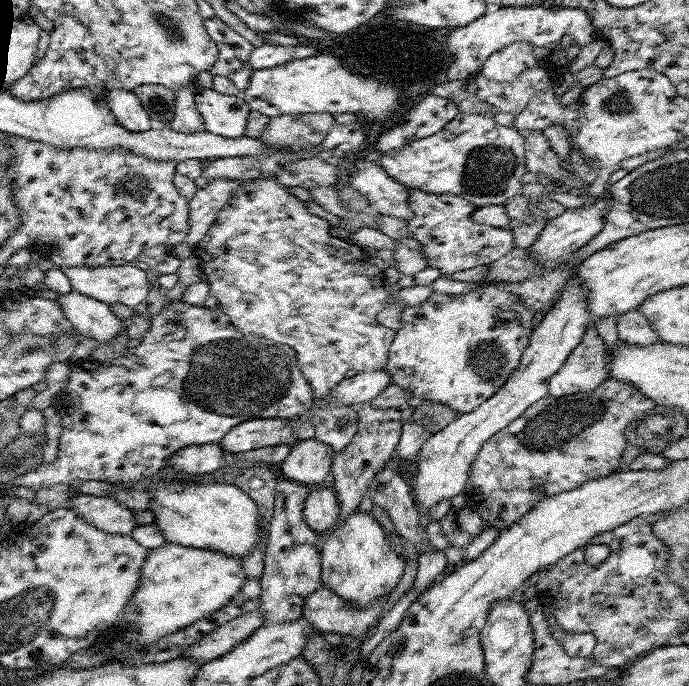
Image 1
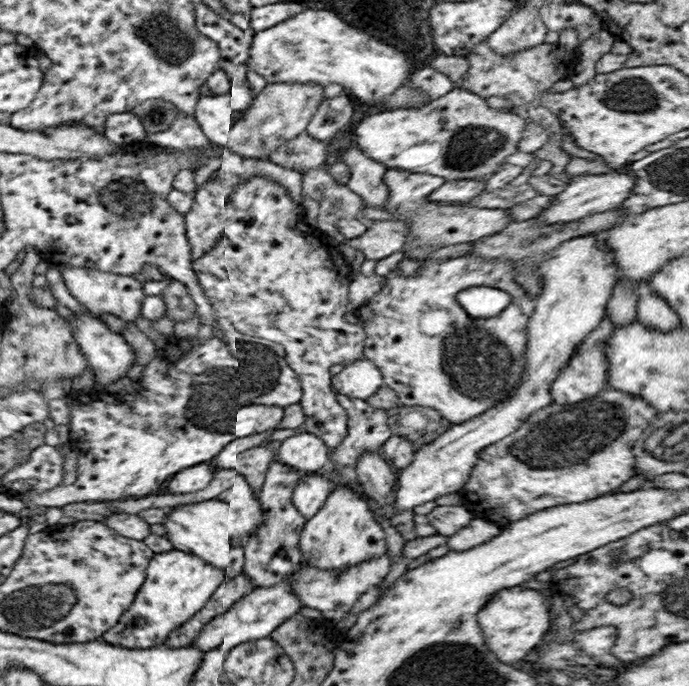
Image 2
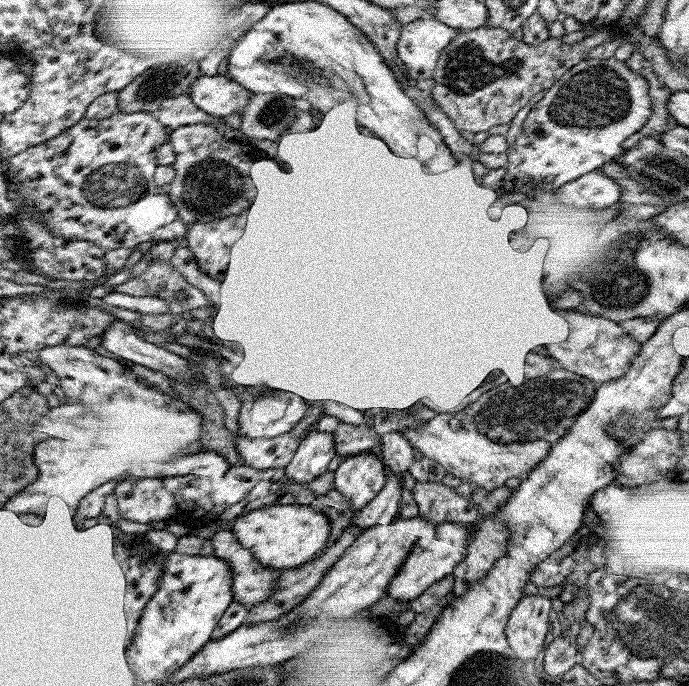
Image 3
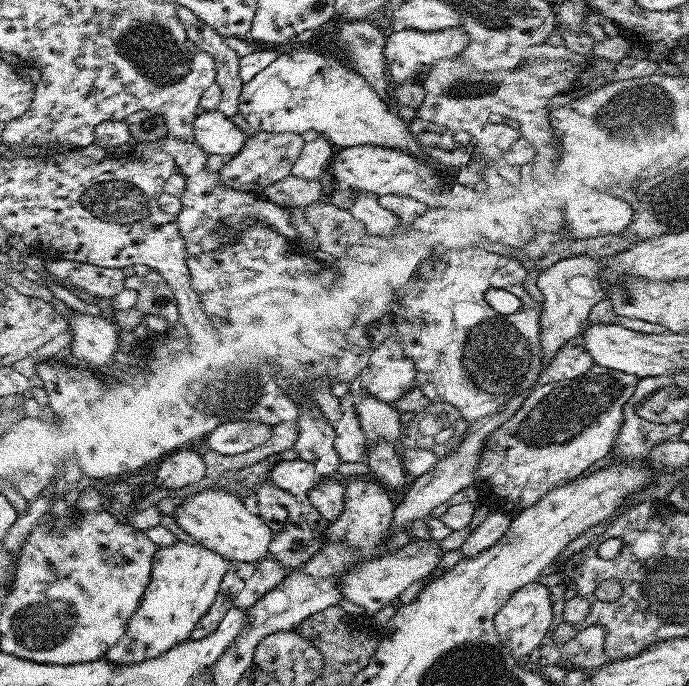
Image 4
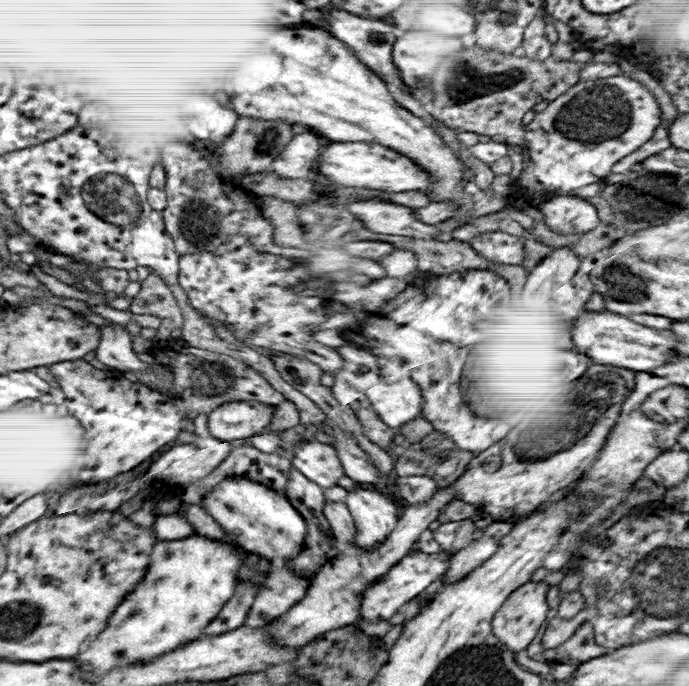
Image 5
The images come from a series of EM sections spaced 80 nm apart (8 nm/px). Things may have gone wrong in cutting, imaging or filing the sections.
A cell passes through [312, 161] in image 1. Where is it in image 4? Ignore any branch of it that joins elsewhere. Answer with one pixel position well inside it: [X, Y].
[291, 192]

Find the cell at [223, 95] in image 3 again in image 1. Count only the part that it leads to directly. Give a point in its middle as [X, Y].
[226, 115]

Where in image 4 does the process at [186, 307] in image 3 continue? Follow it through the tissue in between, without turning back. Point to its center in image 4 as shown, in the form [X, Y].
[156, 299]

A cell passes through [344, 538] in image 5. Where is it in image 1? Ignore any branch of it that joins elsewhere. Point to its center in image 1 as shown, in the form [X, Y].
[321, 509]

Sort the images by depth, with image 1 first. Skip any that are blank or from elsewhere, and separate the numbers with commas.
1, 2, 4, 5, 3

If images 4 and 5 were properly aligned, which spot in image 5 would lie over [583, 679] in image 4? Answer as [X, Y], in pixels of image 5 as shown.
[575, 673]

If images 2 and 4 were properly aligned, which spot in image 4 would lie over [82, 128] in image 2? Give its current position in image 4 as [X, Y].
[71, 137]

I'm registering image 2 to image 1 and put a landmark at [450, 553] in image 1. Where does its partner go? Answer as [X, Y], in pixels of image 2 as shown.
[443, 540]

